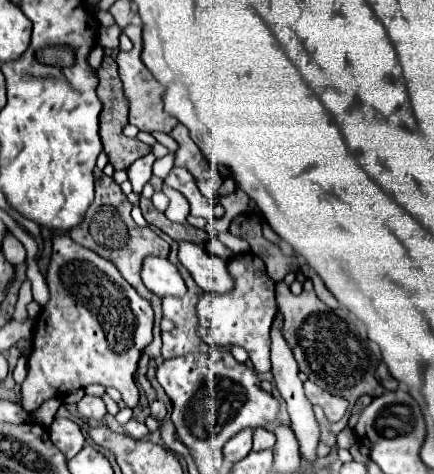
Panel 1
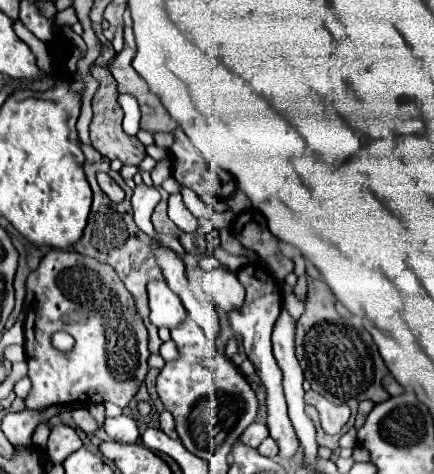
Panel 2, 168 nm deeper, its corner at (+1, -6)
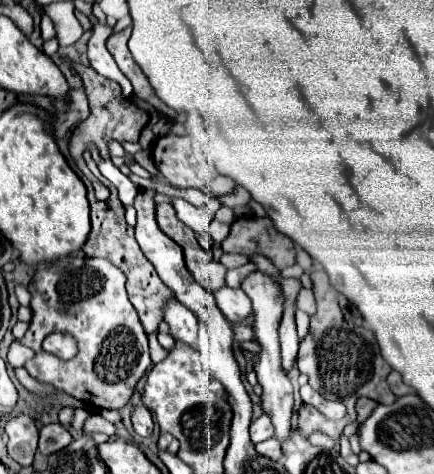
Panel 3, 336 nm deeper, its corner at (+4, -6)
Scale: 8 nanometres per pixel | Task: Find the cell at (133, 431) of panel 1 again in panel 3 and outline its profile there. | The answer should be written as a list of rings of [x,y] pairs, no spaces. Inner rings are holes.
[[[91,414],[85,424],[83,424],[83,432],[103,432],[103,434],[109,434],[113,436],[115,434],[115,426],[111,422],[107,422],[101,414]]]

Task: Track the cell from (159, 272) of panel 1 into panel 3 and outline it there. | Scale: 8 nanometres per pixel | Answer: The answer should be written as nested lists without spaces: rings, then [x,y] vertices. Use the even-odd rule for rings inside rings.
[[[173,298],[171,304],[167,304],[167,312],[165,312],[163,320],[169,324],[169,332],[175,340],[197,348],[199,322],[197,322],[197,316],[193,316],[189,312],[189,308],[183,308],[183,304],[179,304]]]

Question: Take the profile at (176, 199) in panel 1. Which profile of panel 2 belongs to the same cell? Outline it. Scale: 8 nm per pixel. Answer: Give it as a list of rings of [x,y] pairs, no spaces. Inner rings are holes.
[[[172,194],[168,198],[168,216],[184,232],[196,232],[198,228],[198,218],[192,216],[192,212],[184,206],[182,194]]]

